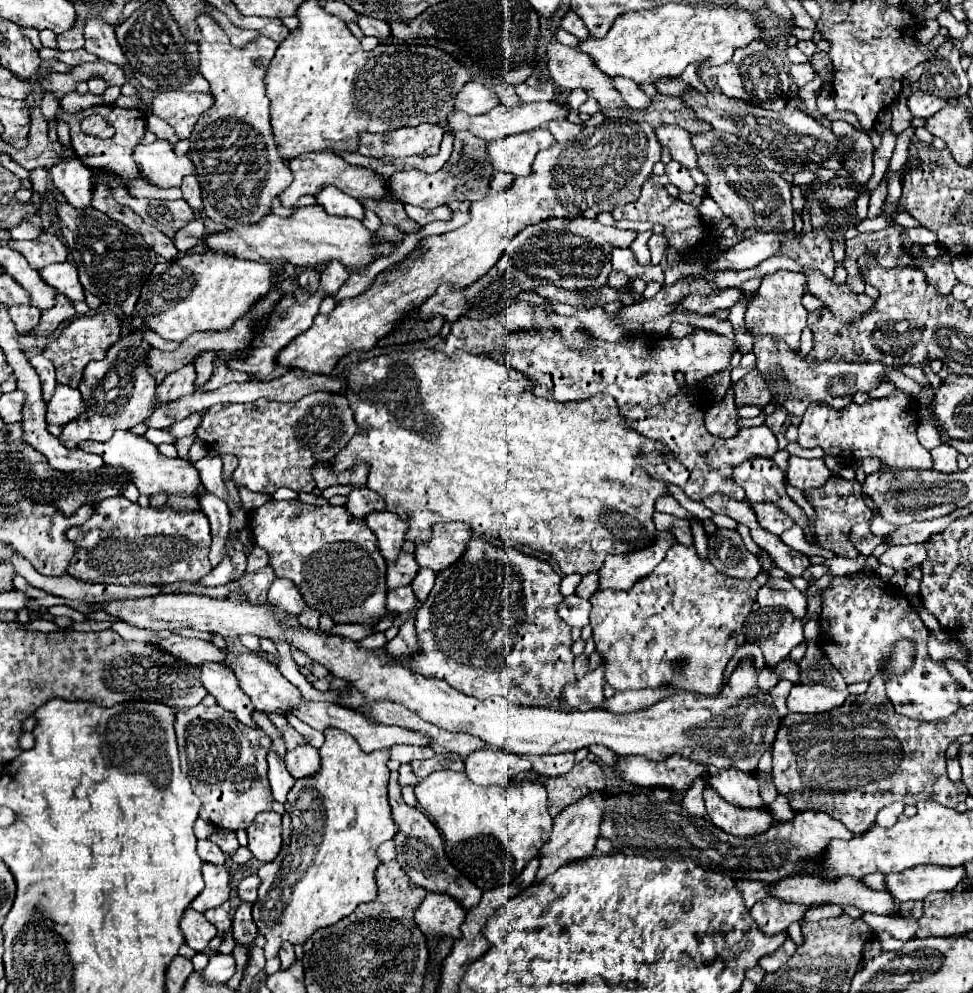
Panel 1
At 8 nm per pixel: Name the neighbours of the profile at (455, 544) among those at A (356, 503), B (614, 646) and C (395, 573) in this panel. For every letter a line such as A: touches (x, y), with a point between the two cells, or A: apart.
A: apart
B: apart
C: touches (415, 560)

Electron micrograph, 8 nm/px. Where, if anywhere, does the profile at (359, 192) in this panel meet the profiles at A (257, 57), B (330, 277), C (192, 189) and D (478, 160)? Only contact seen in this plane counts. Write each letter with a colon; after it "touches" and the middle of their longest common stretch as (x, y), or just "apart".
A: touches (291, 180)
B: apart
C: apart
D: touches (386, 186)

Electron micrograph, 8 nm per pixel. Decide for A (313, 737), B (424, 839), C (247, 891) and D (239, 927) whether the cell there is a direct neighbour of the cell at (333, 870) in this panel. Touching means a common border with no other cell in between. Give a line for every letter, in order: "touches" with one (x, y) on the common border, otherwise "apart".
A: touches (323, 740)
B: touches (390, 807)
C: touches (258, 887)
D: touches (253, 918)

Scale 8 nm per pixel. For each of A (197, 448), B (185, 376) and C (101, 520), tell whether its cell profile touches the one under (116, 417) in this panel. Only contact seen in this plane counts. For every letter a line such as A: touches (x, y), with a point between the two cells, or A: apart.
A: apart
B: touches (157, 395)
C: apart

